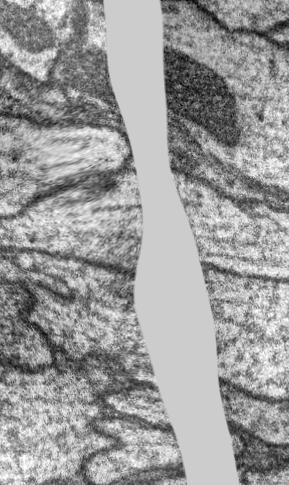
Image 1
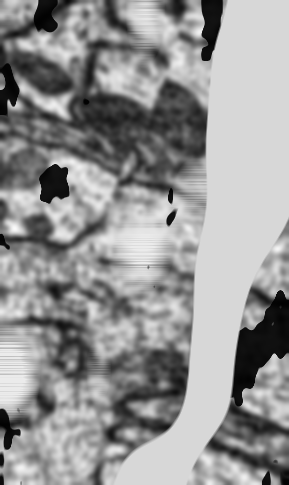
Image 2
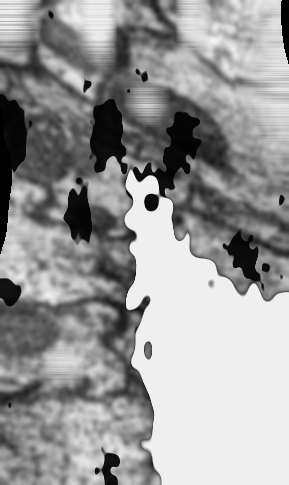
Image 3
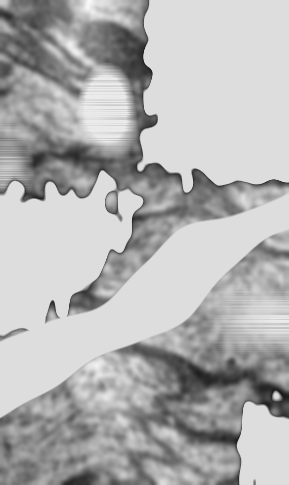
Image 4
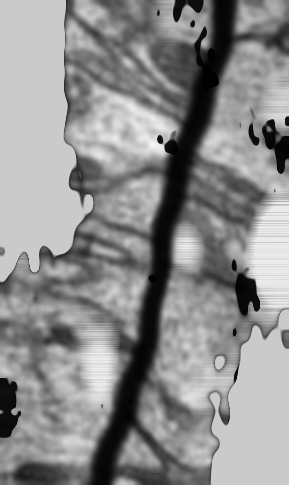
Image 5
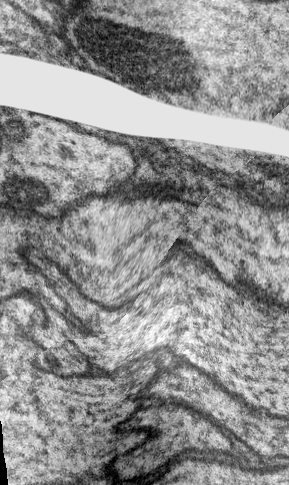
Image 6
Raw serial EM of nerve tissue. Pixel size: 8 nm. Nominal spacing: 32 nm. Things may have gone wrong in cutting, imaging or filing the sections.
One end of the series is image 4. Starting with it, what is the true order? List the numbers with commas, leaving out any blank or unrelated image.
4, 5, 6, 3, 1, 2

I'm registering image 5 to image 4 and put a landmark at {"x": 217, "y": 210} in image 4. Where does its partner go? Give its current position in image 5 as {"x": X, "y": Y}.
{"x": 215, "y": 269}

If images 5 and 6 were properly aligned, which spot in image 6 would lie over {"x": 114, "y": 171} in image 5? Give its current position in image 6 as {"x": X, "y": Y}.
{"x": 56, "y": 192}

